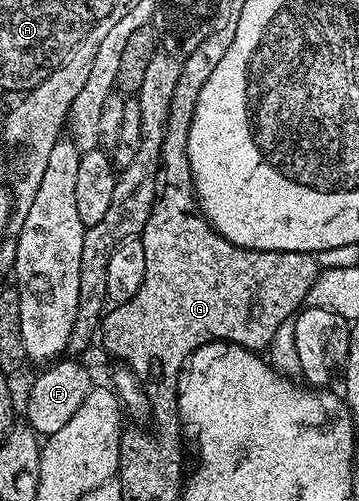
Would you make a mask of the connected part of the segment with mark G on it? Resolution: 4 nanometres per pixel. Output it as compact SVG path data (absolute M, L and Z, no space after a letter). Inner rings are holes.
M220 22L213 34L189 54L185 70L177 78L173 102L169 102L169 122L165 122L165 142L161 142L155 201L149 222L145 222L141 233L145 246L145 282L141 282L141 290L129 302L114 305L101 320L101 340L103 336L108 354L116 356L140 378L146 378L151 368L167 368L167 376L180 376L181 366L186 365L187 359L211 340L234 342L252 350L270 349L277 326L288 323L304 307L309 286L313 286L321 271L310 252L262 252L237 246L219 235L199 211L187 153L189 126L193 122L193 110L197 110L197 98L201 98L201 86L217 70L217 62L225 58L234 33L234 23Z

